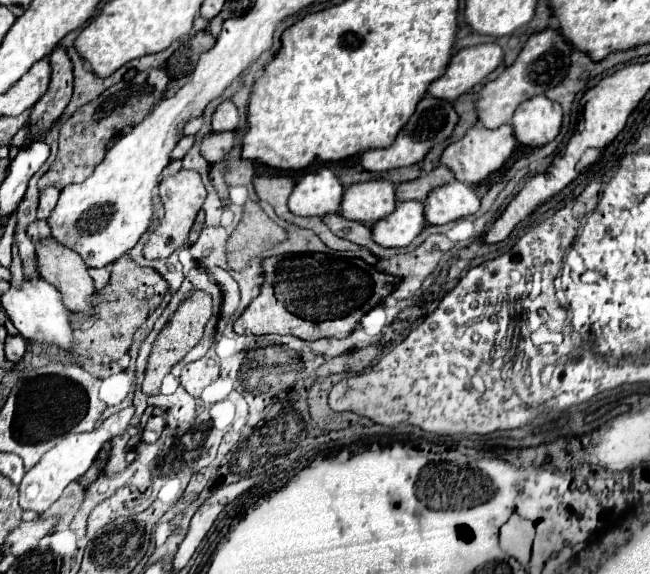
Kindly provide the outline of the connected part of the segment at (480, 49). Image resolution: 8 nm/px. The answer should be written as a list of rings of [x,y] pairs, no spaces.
[[[478,44],[478,46],[462,48],[460,52],[452,54],[446,66],[446,74],[436,78],[428,86],[426,94],[452,102],[460,94],[472,90],[492,70],[496,70],[502,58],[504,54],[498,44]]]

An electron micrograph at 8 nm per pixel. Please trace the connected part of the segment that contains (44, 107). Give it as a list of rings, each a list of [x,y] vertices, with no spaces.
[[[56,48],[50,54],[50,66],[52,66],[52,78],[48,84],[48,94],[36,102],[30,114],[30,138],[38,140],[40,134],[44,134],[62,114],[66,104],[72,96],[72,62],[64,48]]]

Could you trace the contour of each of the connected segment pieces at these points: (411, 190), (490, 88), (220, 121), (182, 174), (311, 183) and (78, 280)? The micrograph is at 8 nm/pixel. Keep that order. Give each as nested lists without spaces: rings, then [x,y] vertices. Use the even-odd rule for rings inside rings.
[[[436,166],[428,174],[422,172],[416,180],[398,184],[396,186],[396,200],[398,202],[404,202],[404,200],[424,202],[432,188],[438,188],[440,184],[446,184],[446,182],[452,182],[452,180],[454,180],[454,176],[452,176],[450,170],[444,170],[444,166]]]
[[[548,28],[540,34],[532,34],[528,42],[524,44],[524,48],[520,50],[518,58],[514,60],[514,64],[508,66],[498,78],[486,82],[482,90],[478,92],[478,98],[476,98],[478,124],[482,124],[484,128],[498,128],[502,124],[508,124],[514,116],[514,110],[524,100],[544,94],[546,90],[558,86],[568,72],[570,54],[572,54],[572,46],[562,38],[558,30]]]
[[[230,100],[220,102],[218,108],[212,114],[212,130],[214,132],[224,132],[224,130],[234,130],[236,126],[238,126],[236,106]]]
[[[180,170],[174,176],[168,176],[166,180],[160,182],[160,200],[164,206],[164,216],[160,218],[158,226],[152,230],[148,242],[144,244],[144,258],[146,260],[162,260],[168,258],[176,248],[184,246],[188,242],[188,232],[194,224],[194,218],[198,214],[198,210],[202,208],[206,198],[206,190],[204,184],[200,180],[200,174],[194,170]]]
[[[326,166],[306,172],[294,186],[288,208],[296,216],[324,216],[340,210],[344,186]]]
[[[40,238],[36,242],[36,256],[38,256],[38,272],[40,272],[40,276],[46,282],[56,286],[56,290],[62,294],[64,306],[70,312],[84,312],[84,314],[92,312],[90,296],[96,292],[96,288],[94,288],[94,280],[88,276],[88,266],[84,266],[80,256],[74,250],[68,250],[66,246],[56,242],[54,238]]]

